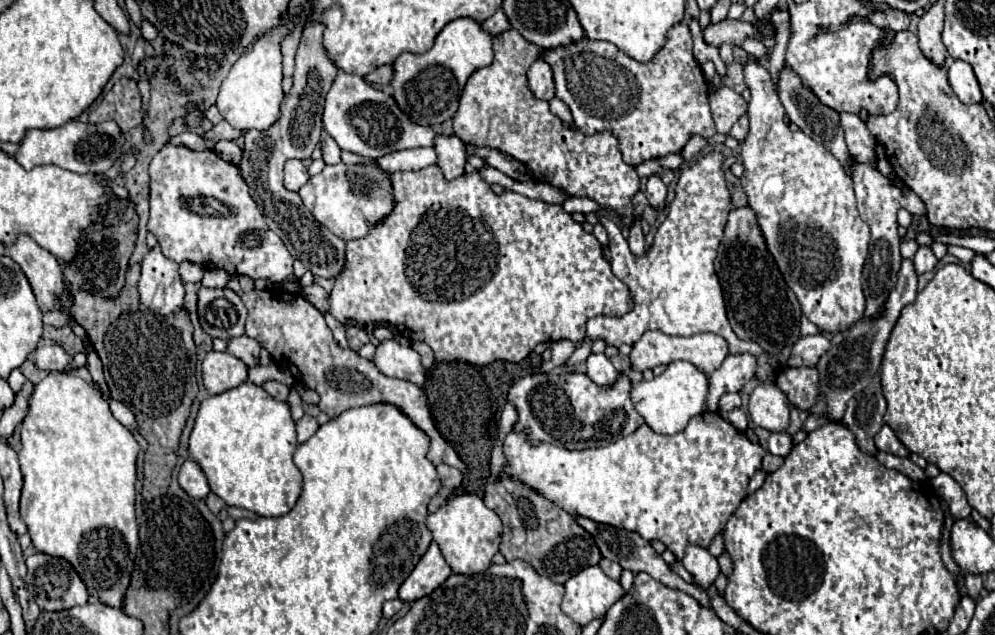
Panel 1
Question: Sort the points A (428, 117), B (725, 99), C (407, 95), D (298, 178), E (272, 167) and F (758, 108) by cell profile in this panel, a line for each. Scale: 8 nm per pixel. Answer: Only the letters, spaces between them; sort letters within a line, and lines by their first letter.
A C
B
D
E
F

